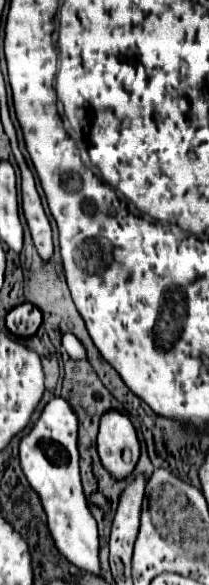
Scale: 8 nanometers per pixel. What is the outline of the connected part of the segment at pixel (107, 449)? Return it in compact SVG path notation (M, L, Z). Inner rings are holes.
M111 410L101 418L97 450L99 460L111 478L125 480L135 470L139 460L139 440L127 416Z

